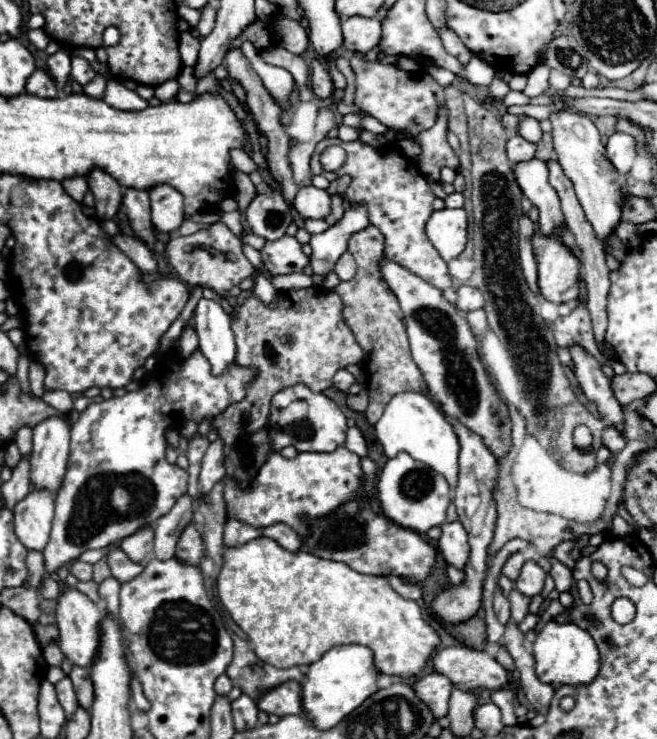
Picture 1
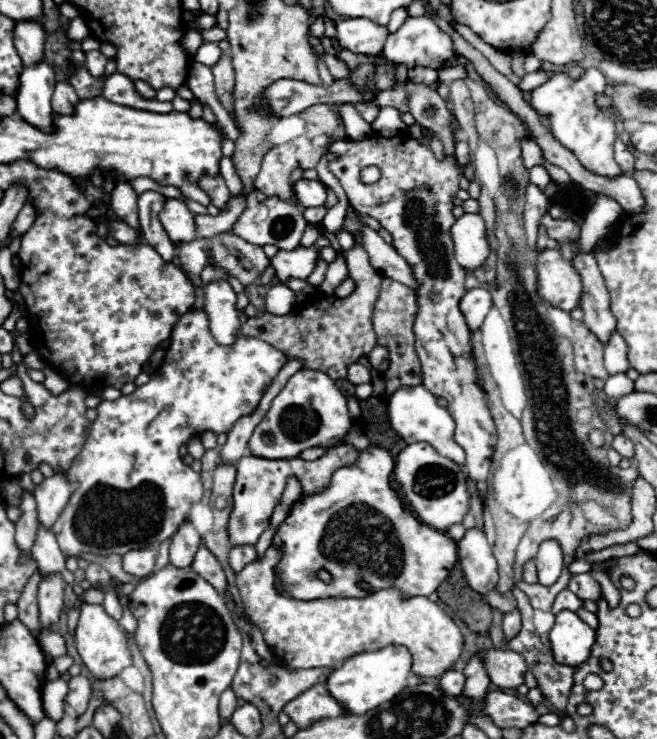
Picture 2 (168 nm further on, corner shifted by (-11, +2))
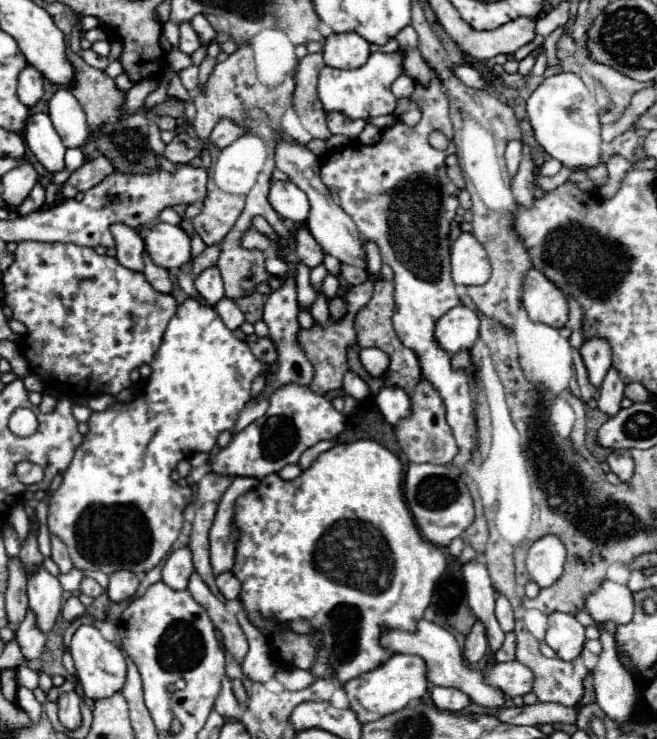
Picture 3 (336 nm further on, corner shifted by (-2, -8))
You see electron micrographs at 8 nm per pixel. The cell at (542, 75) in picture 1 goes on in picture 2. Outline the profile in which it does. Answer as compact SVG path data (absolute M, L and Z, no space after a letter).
M588 69L586 75L578 81L570 79L564 73L556 73L552 79L548 79L544 85L536 87L532 91L530 105L538 111L548 115L552 135L570 149L576 159L592 173L604 175L604 177L618 177L622 173L620 165L614 159L614 119L606 115L602 109L596 107L594 95L602 93L606 87L606 77L598 69Z

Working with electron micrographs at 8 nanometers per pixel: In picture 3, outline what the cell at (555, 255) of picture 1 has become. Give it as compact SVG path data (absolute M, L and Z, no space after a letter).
M529 269L525 273L521 303L531 321L539 321L555 329L567 325L567 297L537 269Z

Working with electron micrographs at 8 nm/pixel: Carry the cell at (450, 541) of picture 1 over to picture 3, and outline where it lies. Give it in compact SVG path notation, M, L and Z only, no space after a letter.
M471 561L471 563L463 565L463 579L465 579L465 587L467 587L469 607L485 623L489 651L493 655L503 645L505 633L501 631L501 627L495 619L495 613L493 613L495 611L495 595L493 595L489 571L479 561Z

